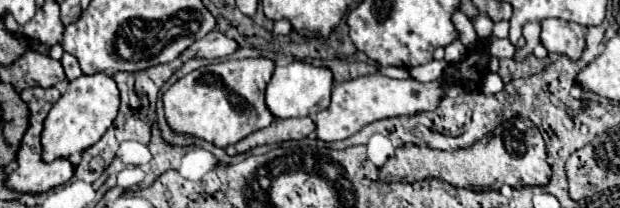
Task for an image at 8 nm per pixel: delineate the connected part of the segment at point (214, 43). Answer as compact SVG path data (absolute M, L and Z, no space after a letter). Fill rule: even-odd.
M211 31L203 39L195 41L193 49L197 51L197 57L221 59L221 57L227 57L227 55L235 53L239 49L239 43L235 39L231 39L231 37L227 37L221 31Z

